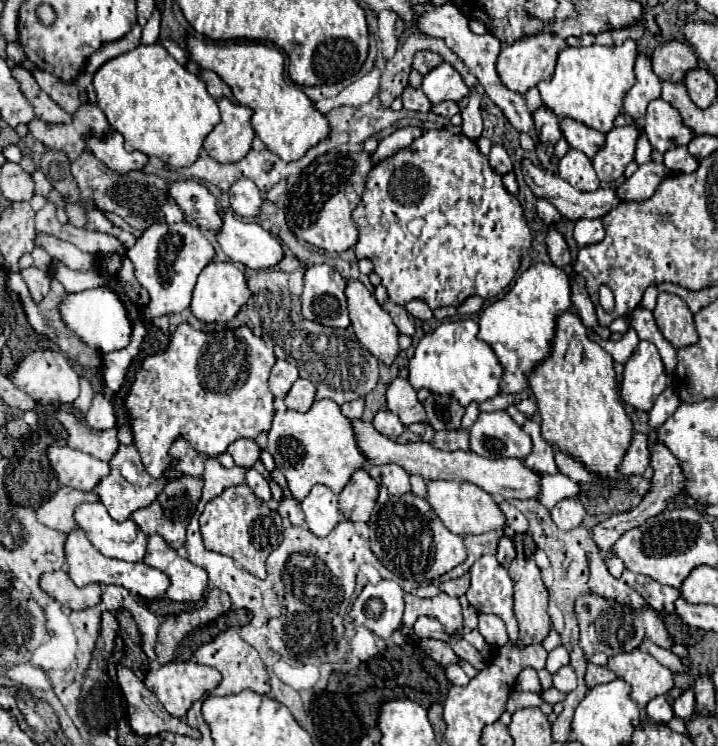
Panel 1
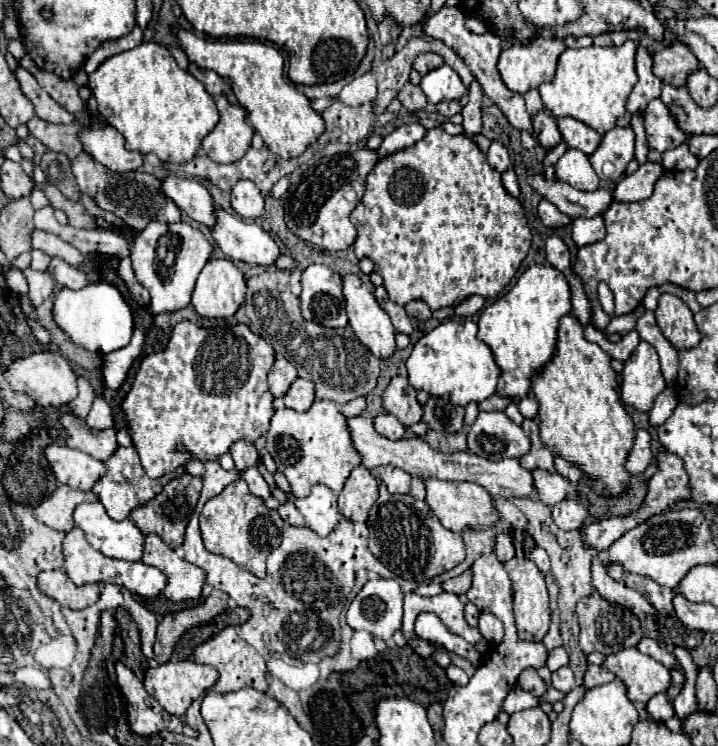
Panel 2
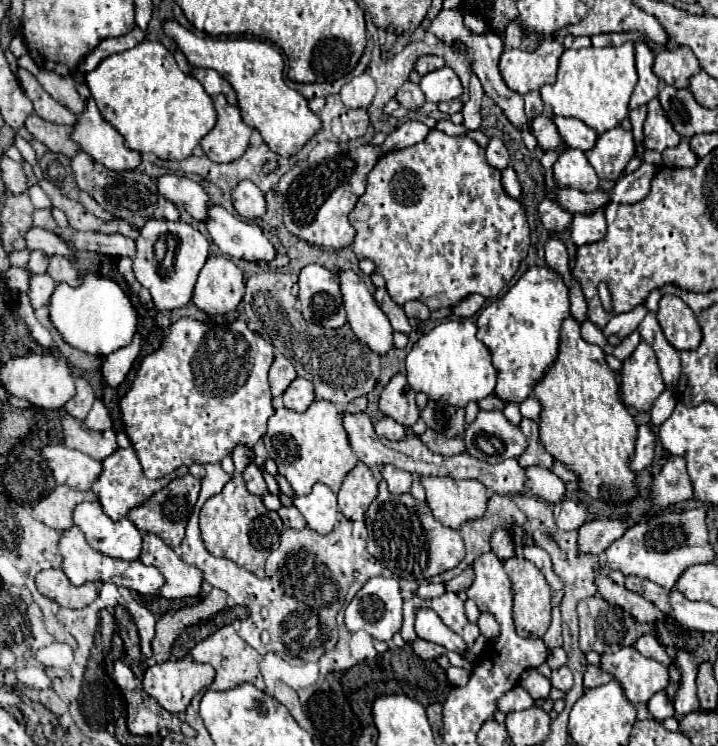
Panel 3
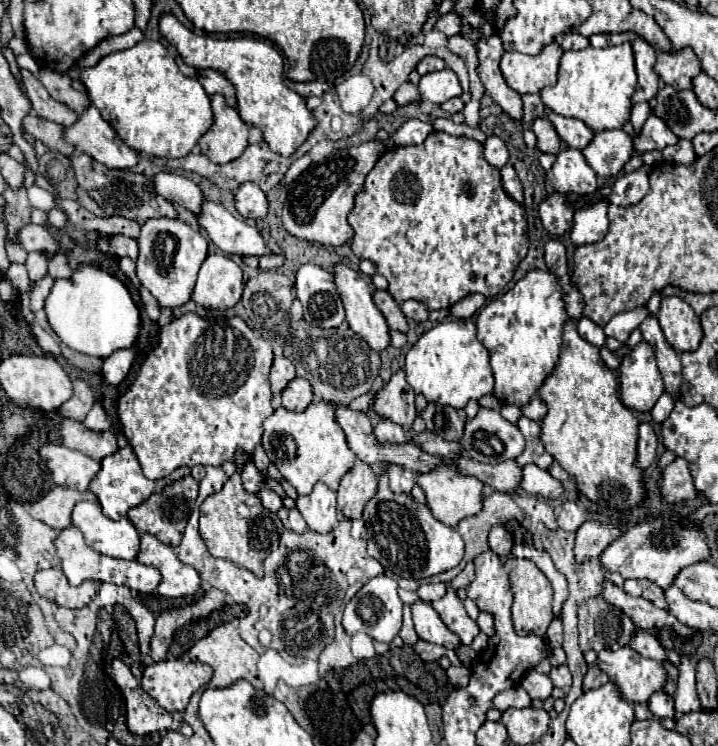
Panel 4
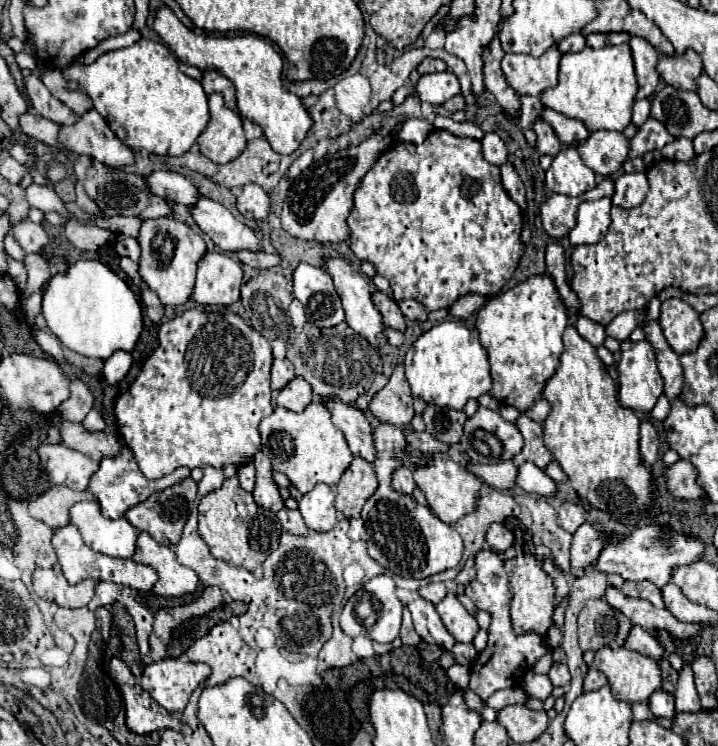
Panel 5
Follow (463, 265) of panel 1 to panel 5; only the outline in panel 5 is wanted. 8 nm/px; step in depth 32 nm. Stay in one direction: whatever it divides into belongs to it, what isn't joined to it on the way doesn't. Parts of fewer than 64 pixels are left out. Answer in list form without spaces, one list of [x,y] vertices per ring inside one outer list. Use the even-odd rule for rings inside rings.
[[[434,130],[422,144],[402,144],[402,142],[392,142],[376,160],[376,164],[372,166],[372,170],[364,176],[364,180],[358,184],[358,190],[354,194],[354,208],[348,216],[348,226],[352,230],[350,236],[350,250],[356,254],[358,260],[368,260],[374,264],[376,272],[382,274],[388,282],[390,282],[390,290],[394,300],[400,304],[408,298],[418,300],[420,304],[424,304],[424,308],[428,312],[432,310],[440,310],[440,308],[450,308],[458,298],[466,296],[466,294],[482,294],[482,296],[492,296],[498,294],[504,284],[512,278],[520,258],[526,252],[526,244],[520,240],[522,236],[522,226],[524,226],[524,214],[522,208],[506,194],[506,190],[502,188],[502,180],[500,180],[500,168],[492,166],[484,160],[482,156],[482,144],[478,140],[472,138],[460,138],[460,136],[452,136],[444,130]]]

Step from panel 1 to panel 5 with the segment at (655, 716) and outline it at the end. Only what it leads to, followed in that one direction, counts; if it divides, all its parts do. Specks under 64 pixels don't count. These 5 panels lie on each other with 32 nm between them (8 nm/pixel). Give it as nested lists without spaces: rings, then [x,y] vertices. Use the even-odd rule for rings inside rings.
[[[656,690],[656,692],[650,696],[648,704],[650,704],[650,710],[652,710],[652,714],[654,714],[656,718],[660,718],[660,716],[674,718],[674,716],[676,716],[674,696],[668,694],[668,692],[664,692],[664,690]]]

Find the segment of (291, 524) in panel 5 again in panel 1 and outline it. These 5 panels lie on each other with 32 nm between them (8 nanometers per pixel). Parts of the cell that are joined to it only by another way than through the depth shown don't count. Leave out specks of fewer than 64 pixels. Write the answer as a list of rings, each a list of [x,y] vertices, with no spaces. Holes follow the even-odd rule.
[[[284,496],[284,498],[280,500],[278,514],[280,514],[282,518],[286,518],[286,520],[288,520],[290,524],[294,524],[294,526],[304,524],[304,512],[302,512],[302,508],[300,508],[300,502],[298,502],[296,498],[292,498],[292,496]]]

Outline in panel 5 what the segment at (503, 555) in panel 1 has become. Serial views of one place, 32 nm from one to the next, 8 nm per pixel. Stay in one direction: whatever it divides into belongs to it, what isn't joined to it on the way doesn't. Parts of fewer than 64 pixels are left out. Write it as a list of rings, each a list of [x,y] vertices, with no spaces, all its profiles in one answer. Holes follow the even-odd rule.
[[[492,524],[486,532],[486,542],[494,552],[506,552],[512,546],[514,536],[502,524]]]

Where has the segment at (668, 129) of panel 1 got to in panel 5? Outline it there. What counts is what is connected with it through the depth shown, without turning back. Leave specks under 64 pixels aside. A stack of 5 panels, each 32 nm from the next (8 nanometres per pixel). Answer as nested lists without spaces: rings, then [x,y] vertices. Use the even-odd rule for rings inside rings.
[[[650,116],[636,132],[636,136],[630,140],[630,158],[644,156],[646,152],[652,152],[652,150],[662,150],[666,144],[674,140],[676,138],[666,130],[666,126],[660,120]]]

